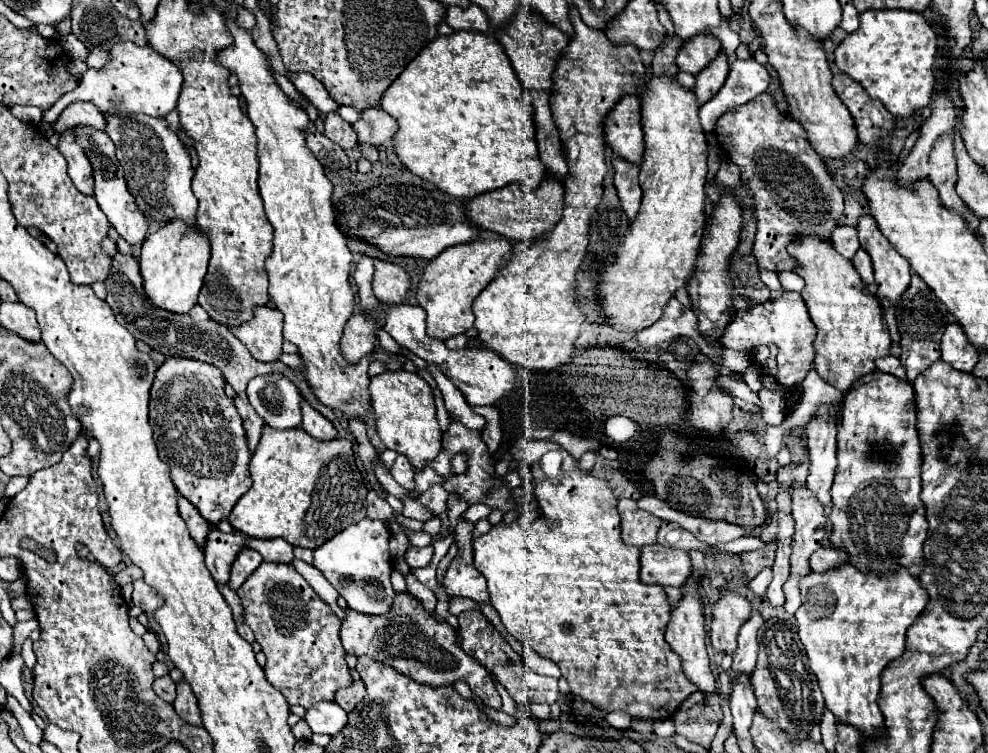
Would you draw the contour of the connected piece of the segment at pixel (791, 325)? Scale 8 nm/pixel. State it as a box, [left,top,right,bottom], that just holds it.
[721,292,815,386]

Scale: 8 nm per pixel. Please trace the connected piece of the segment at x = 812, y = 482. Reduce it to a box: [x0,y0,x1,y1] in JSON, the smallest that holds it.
[805,412,837,506]

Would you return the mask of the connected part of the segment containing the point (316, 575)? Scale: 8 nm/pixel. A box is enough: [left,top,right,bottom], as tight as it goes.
[293,560,339,610]

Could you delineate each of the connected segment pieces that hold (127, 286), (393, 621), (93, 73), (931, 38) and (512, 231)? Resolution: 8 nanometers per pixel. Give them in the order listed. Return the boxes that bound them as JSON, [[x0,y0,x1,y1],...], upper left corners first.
[[105,254,287,452],[341,592,501,710],[43,42,183,124],[835,10,937,118],[465,176,565,242]]

